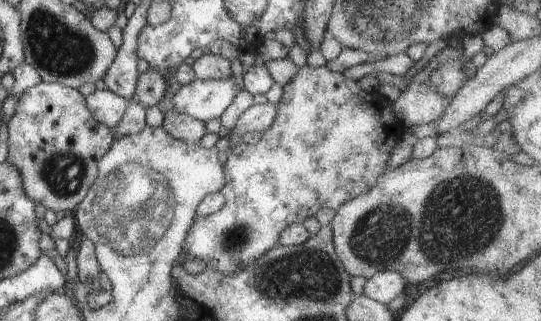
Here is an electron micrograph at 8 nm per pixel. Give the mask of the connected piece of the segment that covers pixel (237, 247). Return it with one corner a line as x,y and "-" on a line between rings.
306,65
298,68
298,74
295,76
295,79
286,86
283,86
281,100
276,105
274,122
269,129
263,132
261,140
256,145
237,145
237,147
229,153
228,161
224,167
226,182
220,189
226,197
225,205
211,215
196,216
183,242
183,258
191,256
196,260
204,261
206,264
208,263
208,266
211,268
227,276
231,276
242,268
250,266
272,247
279,245
280,233
283,233
290,225
302,224
305,219
309,216
314,216
321,208
339,209
339,206
343,205
346,201
367,193
376,184
378,177
386,170
391,150
400,138
403,137
404,131
404,125
394,116
391,101
382,96
377,90
366,93
356,81
348,79
339,72
333,72
326,66
313,68

